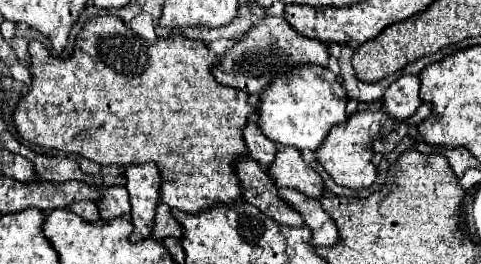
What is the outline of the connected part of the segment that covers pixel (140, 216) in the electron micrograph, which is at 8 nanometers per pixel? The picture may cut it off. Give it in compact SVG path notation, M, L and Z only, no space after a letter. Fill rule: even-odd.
M154 163L142 165L128 165L126 167L126 189L130 193L132 205L132 225L134 231L130 233L130 241L142 241L150 235L150 225L154 225L154 209L160 201L160 173Z

